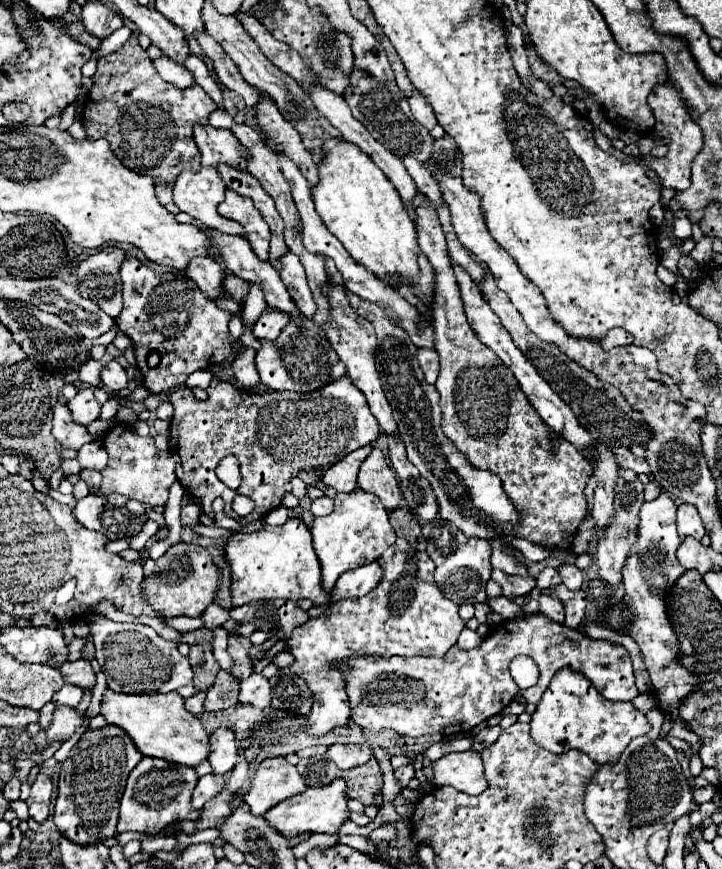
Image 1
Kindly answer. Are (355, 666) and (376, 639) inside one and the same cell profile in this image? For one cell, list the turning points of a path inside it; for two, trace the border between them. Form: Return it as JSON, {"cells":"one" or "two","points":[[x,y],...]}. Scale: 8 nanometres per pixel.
{"cells":"two","points":[[337,661],[338,660],[344,662],[346,659],[358,655],[375,655],[387,658]]}

